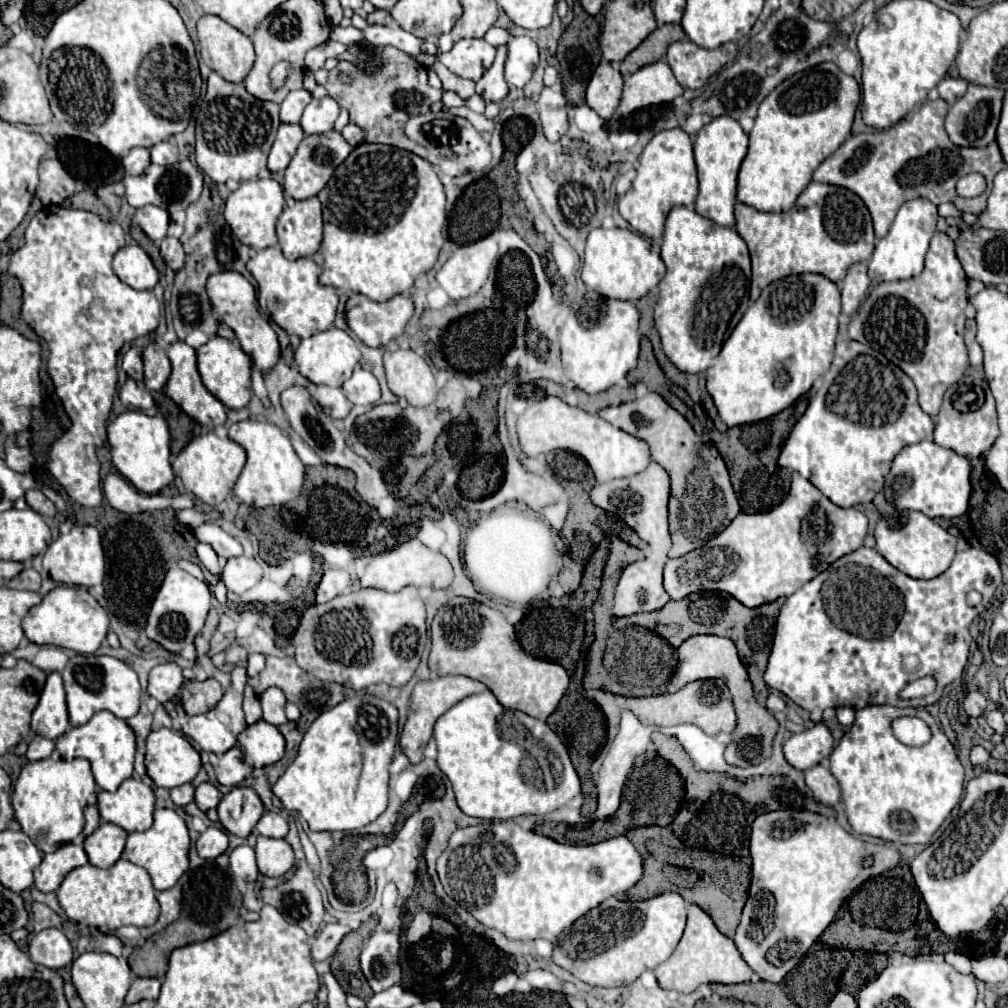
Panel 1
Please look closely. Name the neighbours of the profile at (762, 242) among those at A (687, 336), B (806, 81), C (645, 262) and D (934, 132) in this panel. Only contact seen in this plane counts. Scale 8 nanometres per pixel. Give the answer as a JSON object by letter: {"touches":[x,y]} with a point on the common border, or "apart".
{"A":{"touches":[750,259]},"B":{"touches":[775,211]},"C":"apart","D":{"touches":[857,195]}}

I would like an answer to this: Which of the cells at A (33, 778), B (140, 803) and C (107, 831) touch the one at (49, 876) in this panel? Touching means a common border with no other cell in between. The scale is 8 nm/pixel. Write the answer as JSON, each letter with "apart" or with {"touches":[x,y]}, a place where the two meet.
{"A":{"touches":[60,846]},"B":"apart","C":{"touches":[85,852]}}

